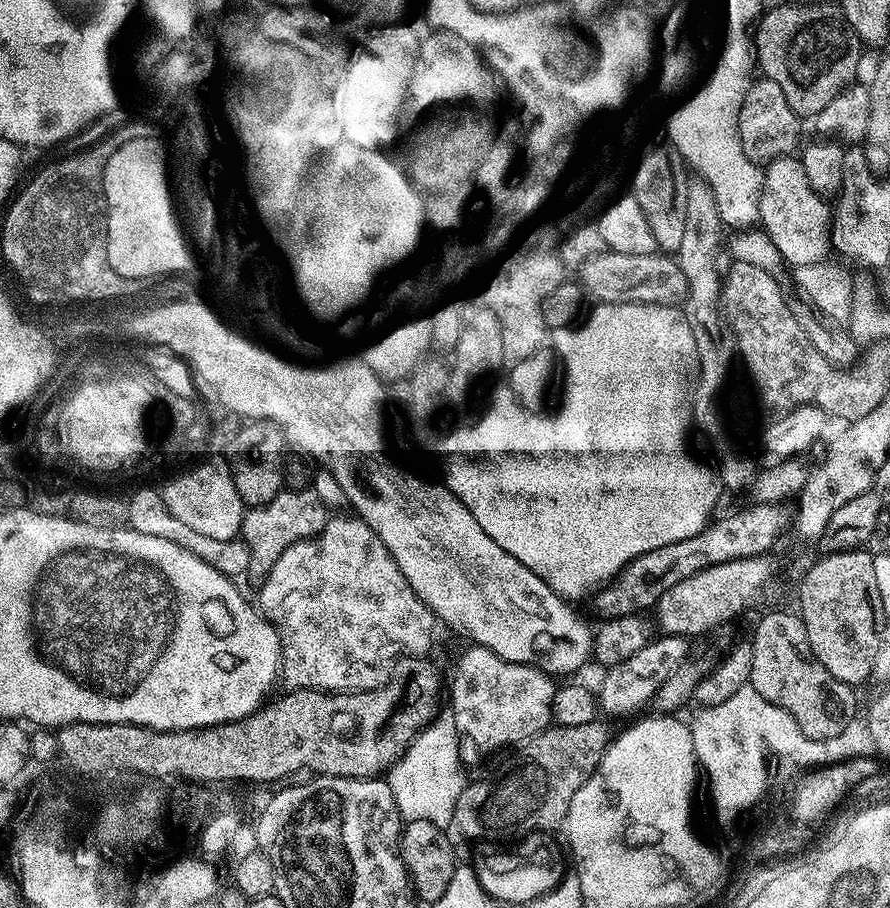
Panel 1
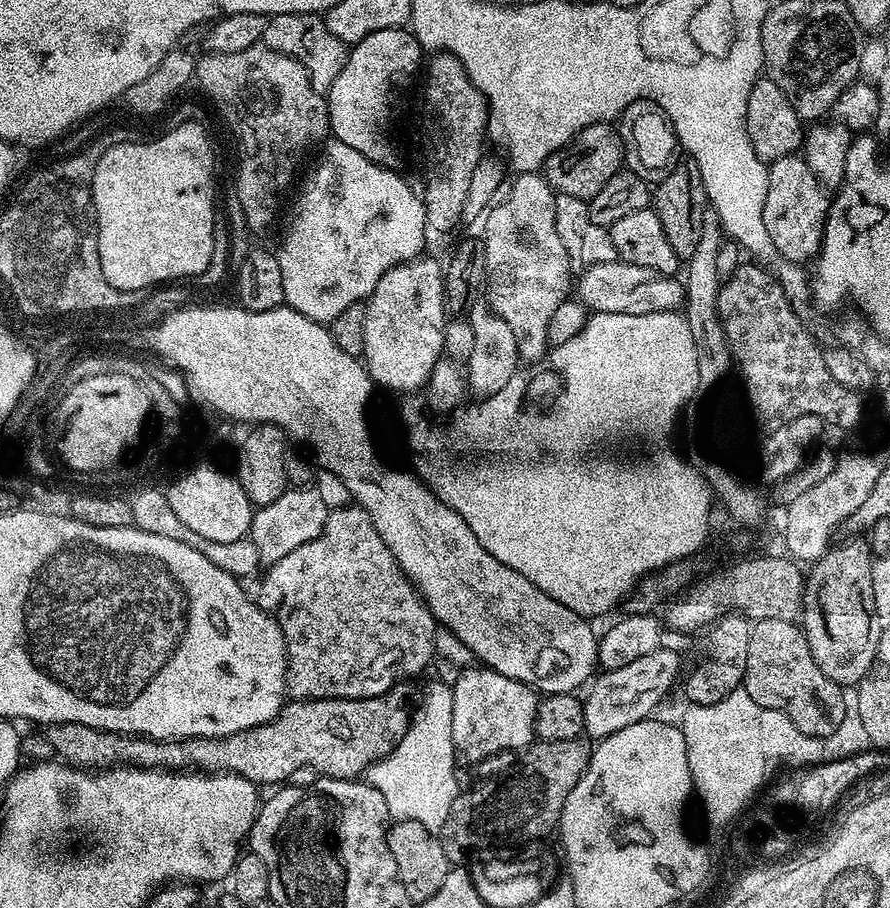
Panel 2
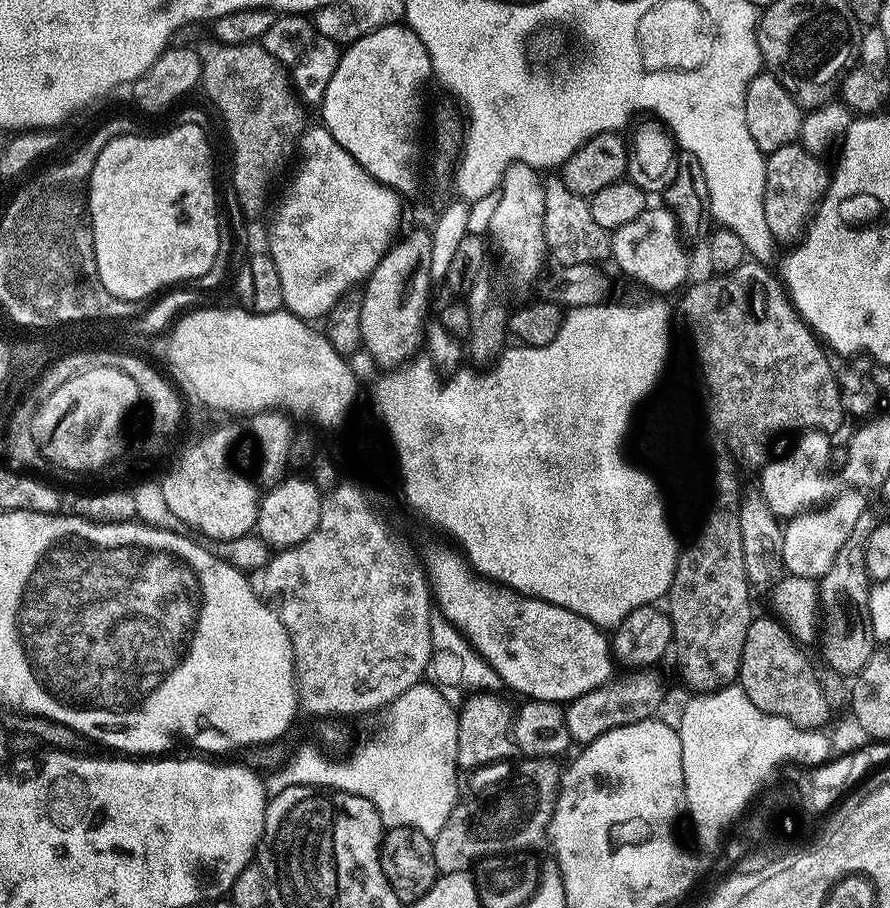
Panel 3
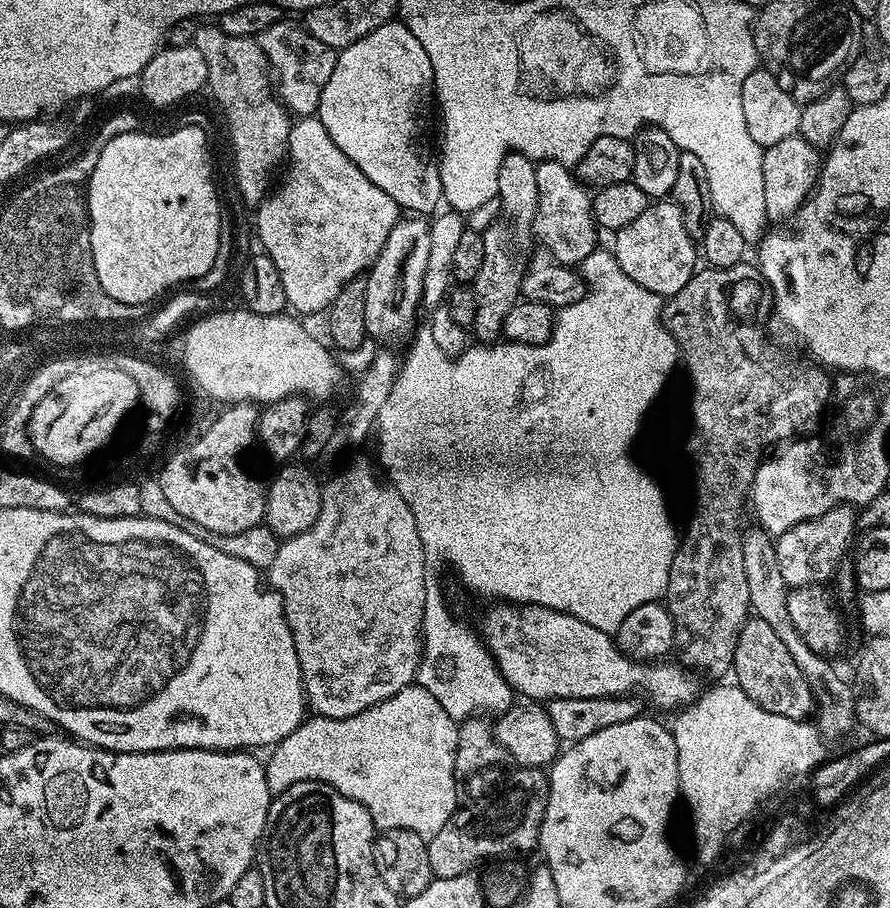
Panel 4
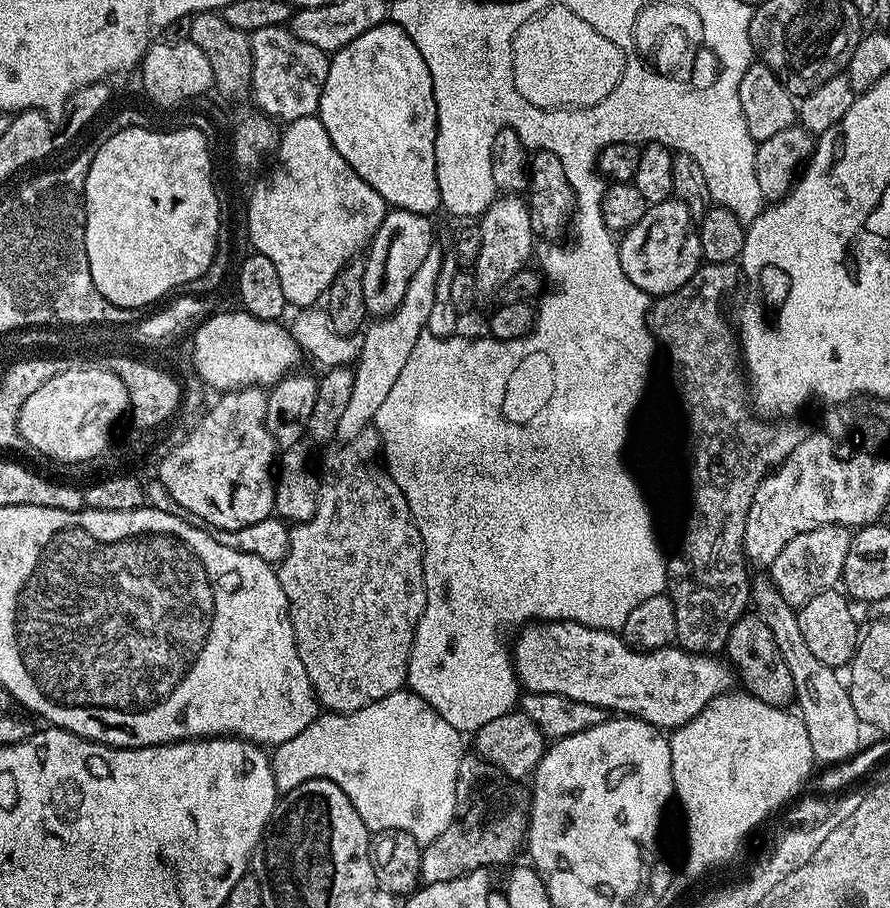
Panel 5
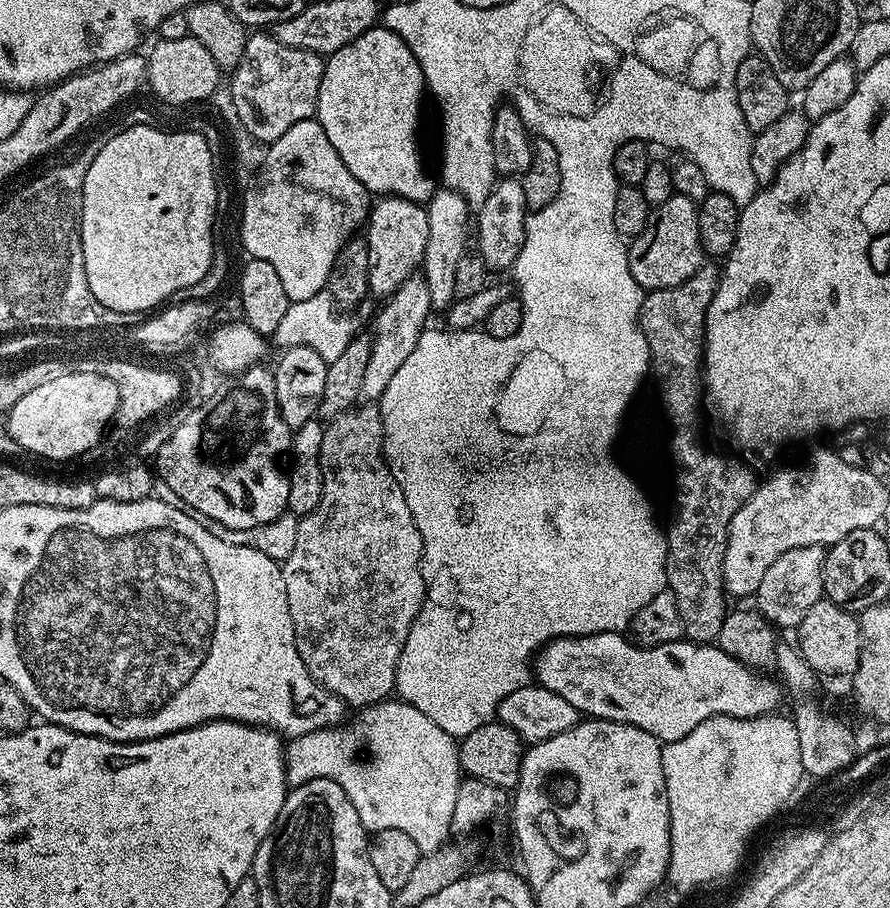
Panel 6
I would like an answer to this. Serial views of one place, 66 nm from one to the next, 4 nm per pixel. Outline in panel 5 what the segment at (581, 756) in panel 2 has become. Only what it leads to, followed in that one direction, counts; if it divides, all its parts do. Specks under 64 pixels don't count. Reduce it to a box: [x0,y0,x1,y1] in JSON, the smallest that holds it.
[420,786,530,884]

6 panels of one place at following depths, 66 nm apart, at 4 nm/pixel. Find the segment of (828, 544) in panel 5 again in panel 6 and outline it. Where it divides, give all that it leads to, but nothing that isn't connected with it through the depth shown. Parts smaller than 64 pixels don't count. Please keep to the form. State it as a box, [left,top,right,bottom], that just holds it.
[754,545,826,629]

